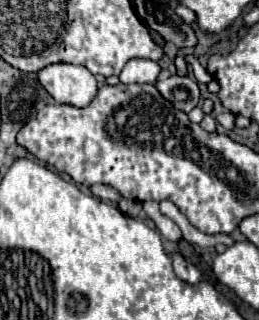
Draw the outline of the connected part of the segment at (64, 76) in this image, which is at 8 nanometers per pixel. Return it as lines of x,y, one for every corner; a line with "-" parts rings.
51,64
39,70
41,86
59,102
83,108
91,104
97,96
97,80
85,70
85,66
75,64

